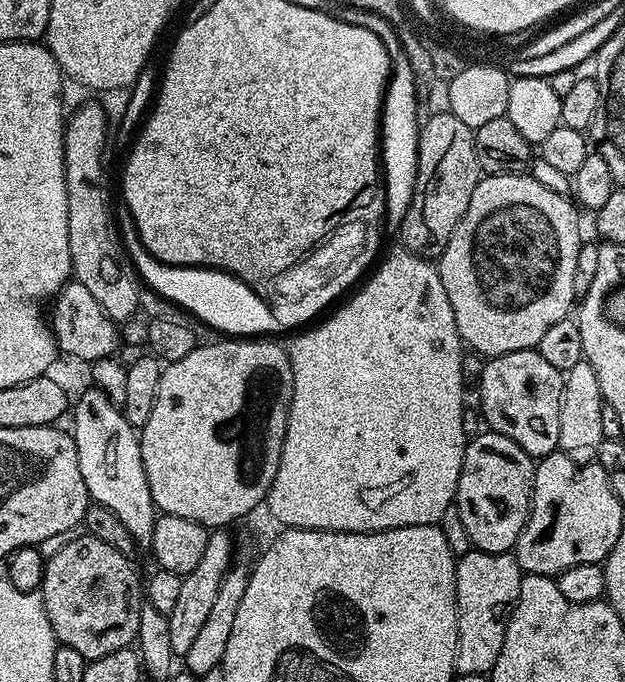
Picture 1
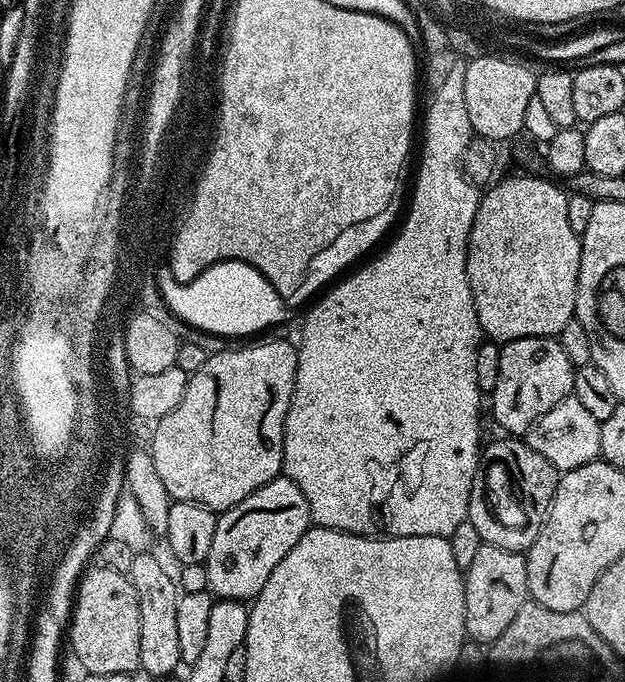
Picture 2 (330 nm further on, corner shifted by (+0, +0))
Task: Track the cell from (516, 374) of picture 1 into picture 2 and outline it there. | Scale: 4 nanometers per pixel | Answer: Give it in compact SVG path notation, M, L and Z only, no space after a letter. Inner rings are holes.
M531 336L507 341L500 349L497 384L491 390L492 416L508 434L524 434L550 406L572 395L574 366L566 358L559 339Z

